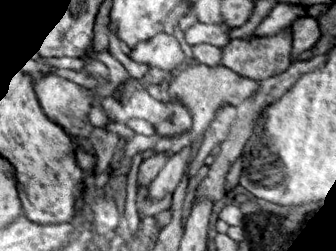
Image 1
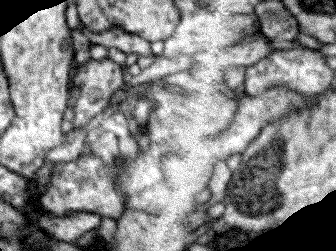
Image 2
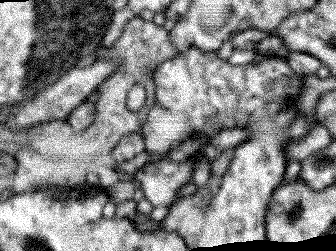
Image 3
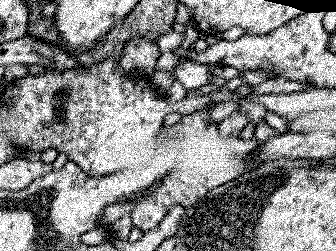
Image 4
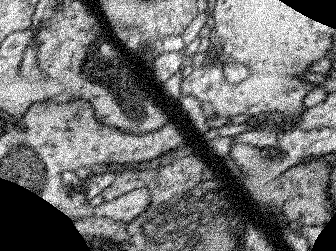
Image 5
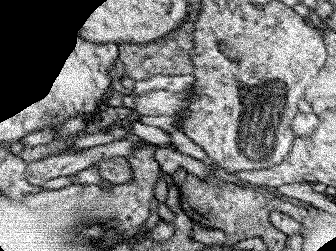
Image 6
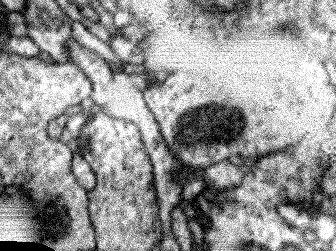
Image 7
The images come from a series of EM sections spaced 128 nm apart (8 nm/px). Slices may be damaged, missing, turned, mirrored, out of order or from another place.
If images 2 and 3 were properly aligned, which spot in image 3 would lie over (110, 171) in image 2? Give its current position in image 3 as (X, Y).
(194, 98)

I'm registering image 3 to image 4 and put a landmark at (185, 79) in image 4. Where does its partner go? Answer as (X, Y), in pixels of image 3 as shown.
(132, 161)

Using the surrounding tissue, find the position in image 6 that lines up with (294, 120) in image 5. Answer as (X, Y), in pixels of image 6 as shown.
(54, 186)

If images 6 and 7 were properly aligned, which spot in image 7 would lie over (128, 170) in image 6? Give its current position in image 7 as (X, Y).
(70, 69)

